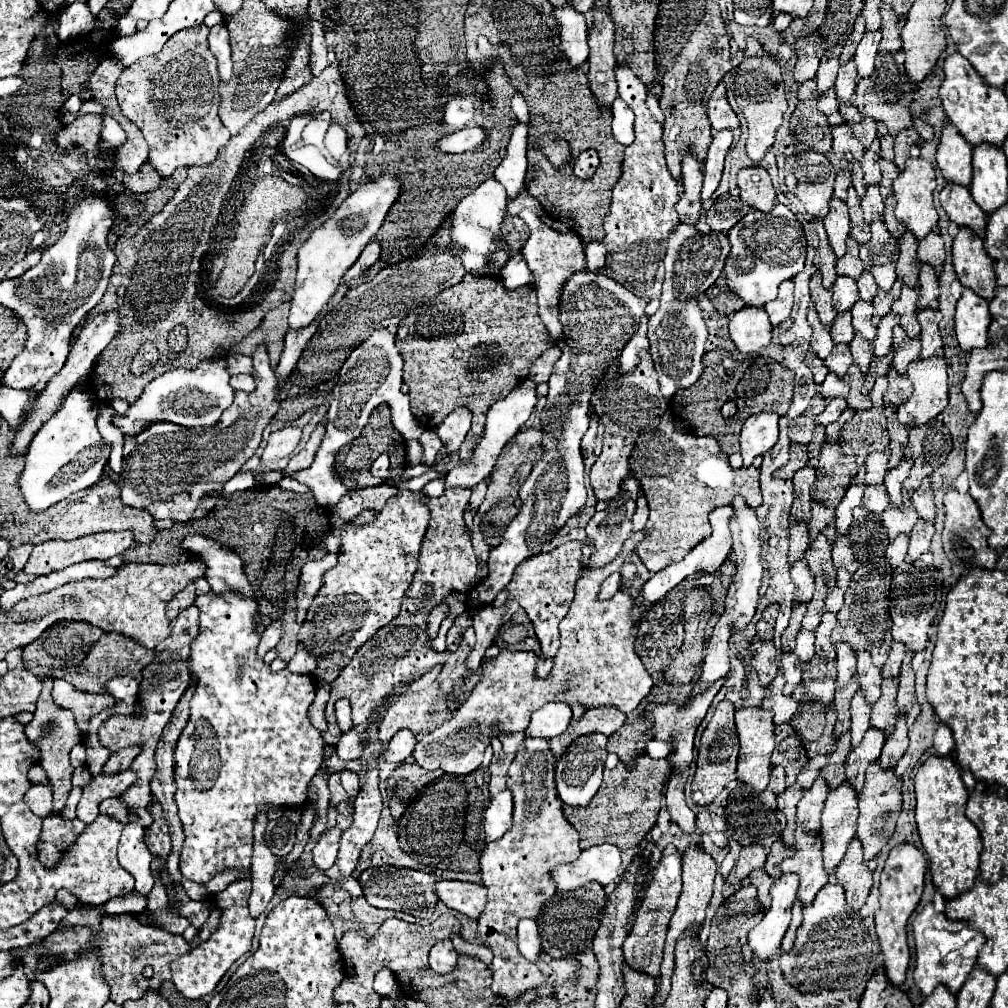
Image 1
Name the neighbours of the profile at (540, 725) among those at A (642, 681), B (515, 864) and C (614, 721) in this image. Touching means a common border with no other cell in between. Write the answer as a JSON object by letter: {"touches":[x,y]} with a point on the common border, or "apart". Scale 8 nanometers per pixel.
{"A":{"touches":[543,705]},"B":{"touches":[537,737]},"C":{"touches":[562,732]}}

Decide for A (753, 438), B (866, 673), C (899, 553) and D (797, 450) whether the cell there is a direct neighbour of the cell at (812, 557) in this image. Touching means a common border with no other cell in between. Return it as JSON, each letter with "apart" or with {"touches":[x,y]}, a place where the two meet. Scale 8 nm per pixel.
{"A":"apart","B":"apart","C":"apart","D":"apart"}

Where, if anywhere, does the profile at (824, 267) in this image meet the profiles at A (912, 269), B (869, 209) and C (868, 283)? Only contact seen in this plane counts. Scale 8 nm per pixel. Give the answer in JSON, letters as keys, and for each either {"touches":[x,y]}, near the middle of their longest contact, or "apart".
{"A":"apart","B":"apart","C":"apart"}

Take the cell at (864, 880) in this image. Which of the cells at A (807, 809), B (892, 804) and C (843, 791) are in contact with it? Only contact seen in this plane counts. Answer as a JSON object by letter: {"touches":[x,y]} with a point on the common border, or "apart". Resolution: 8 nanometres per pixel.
{"A":"apart","B":{"touches":[861,848]},"C":{"touches":[843,857]}}

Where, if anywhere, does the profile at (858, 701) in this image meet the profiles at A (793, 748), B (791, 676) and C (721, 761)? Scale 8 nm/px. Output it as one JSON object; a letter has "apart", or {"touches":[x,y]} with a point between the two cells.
{"A":"apart","B":"apart","C":"apart"}

